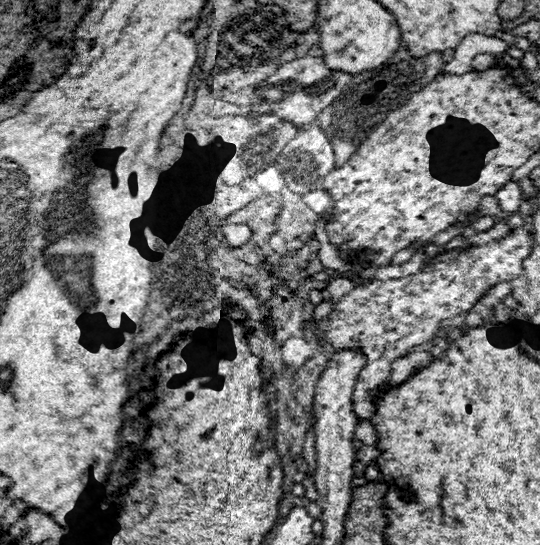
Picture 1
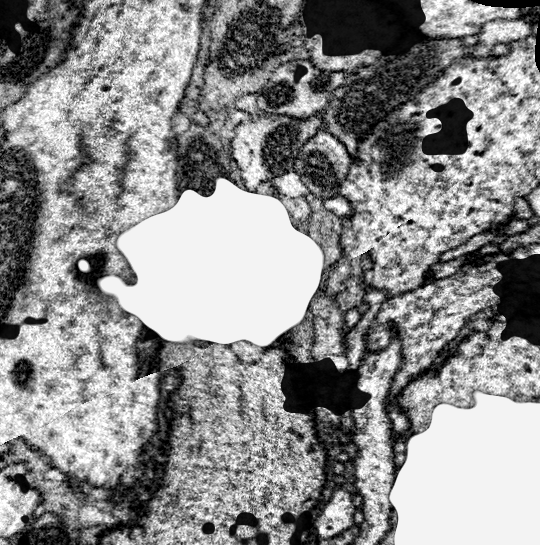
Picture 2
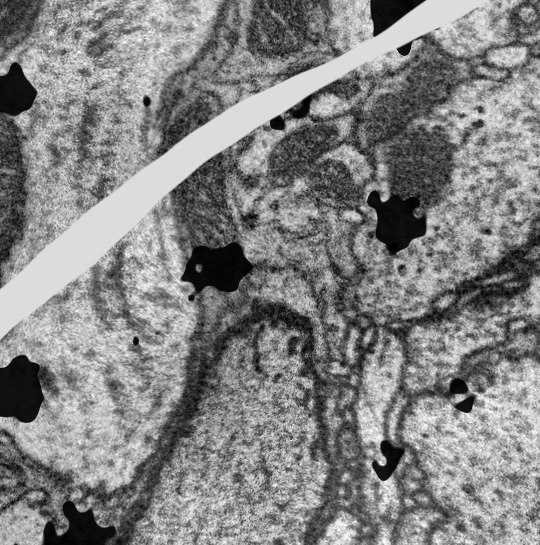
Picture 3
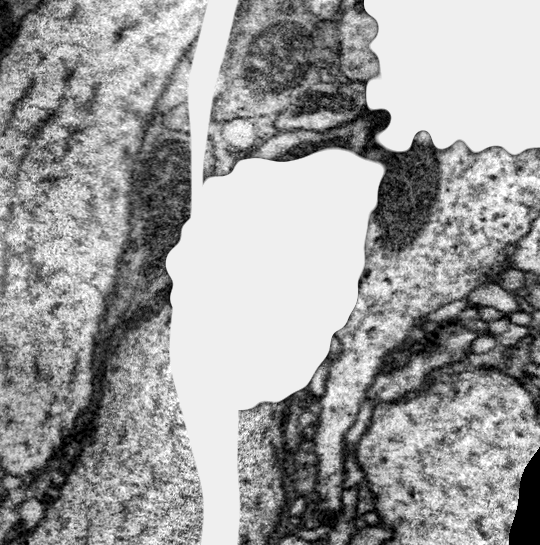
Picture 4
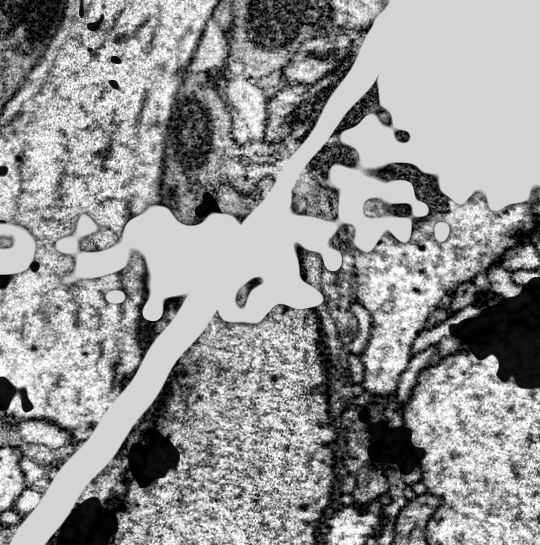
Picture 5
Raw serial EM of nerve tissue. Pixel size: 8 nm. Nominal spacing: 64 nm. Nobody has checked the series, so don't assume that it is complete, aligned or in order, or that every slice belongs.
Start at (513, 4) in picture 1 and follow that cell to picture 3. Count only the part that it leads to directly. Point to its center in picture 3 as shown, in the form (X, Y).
(529, 15)

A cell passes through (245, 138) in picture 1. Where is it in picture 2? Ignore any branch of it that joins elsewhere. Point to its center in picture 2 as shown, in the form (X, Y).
(261, 150)

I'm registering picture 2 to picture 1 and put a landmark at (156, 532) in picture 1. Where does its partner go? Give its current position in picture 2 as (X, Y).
(202, 493)

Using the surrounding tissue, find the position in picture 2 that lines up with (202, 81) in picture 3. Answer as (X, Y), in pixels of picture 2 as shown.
(194, 108)

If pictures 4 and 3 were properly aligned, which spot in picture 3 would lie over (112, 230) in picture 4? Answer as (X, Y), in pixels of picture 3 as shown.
(166, 222)

